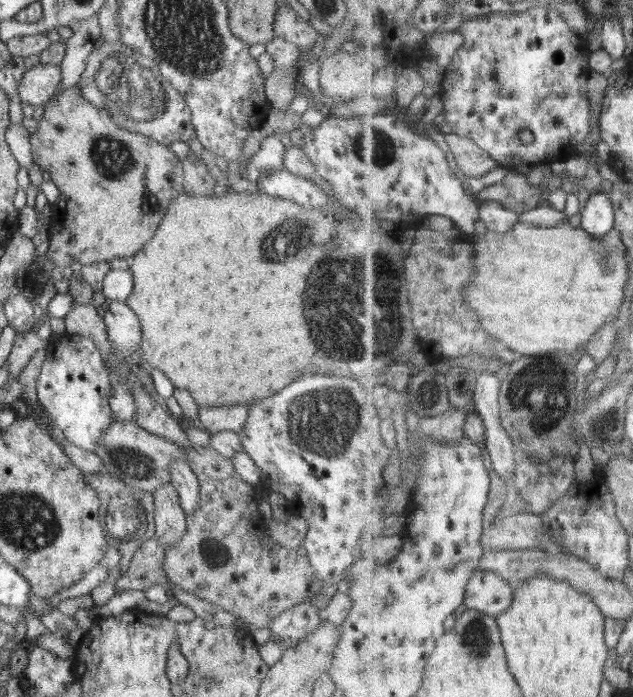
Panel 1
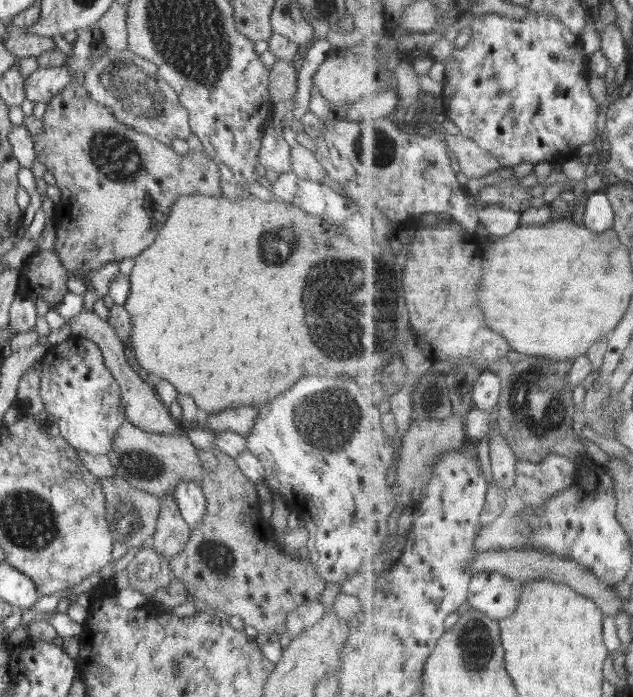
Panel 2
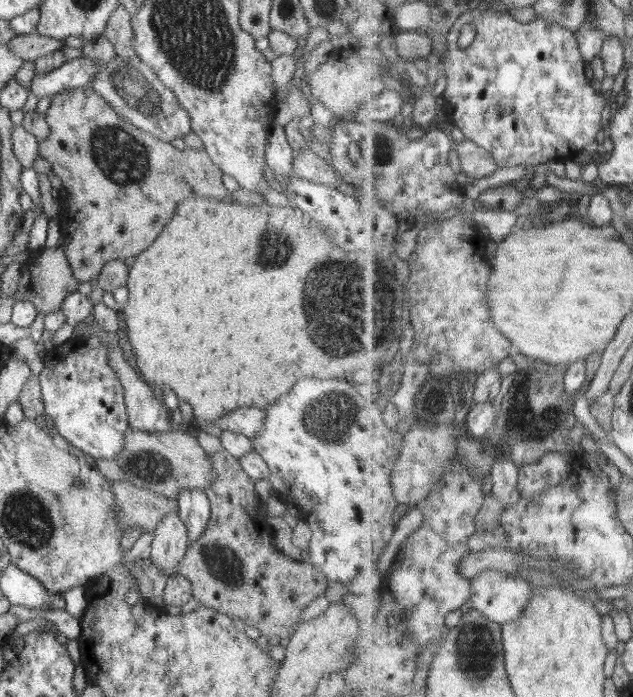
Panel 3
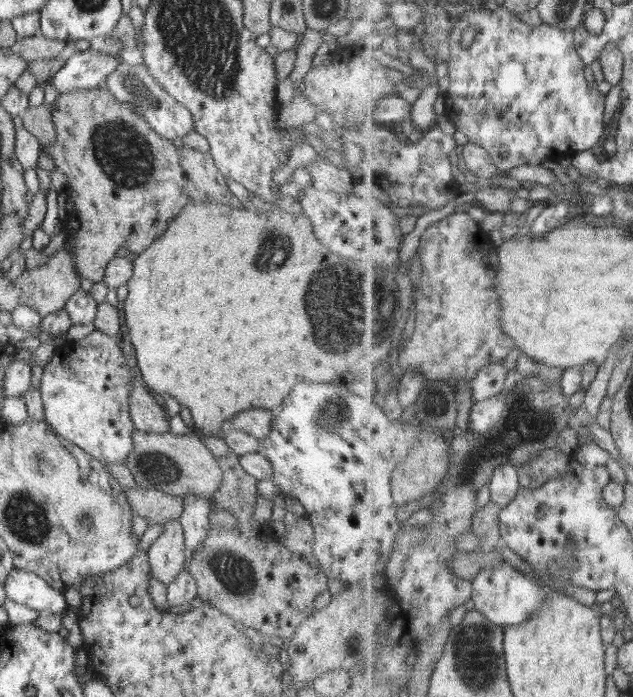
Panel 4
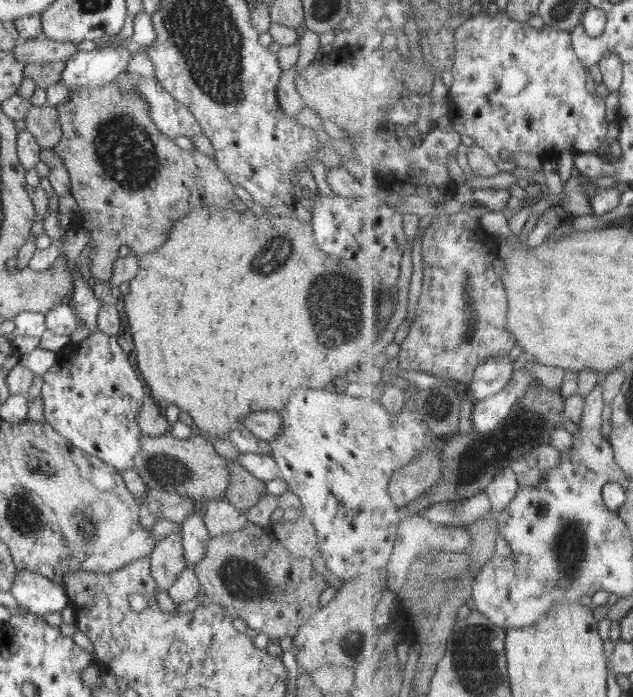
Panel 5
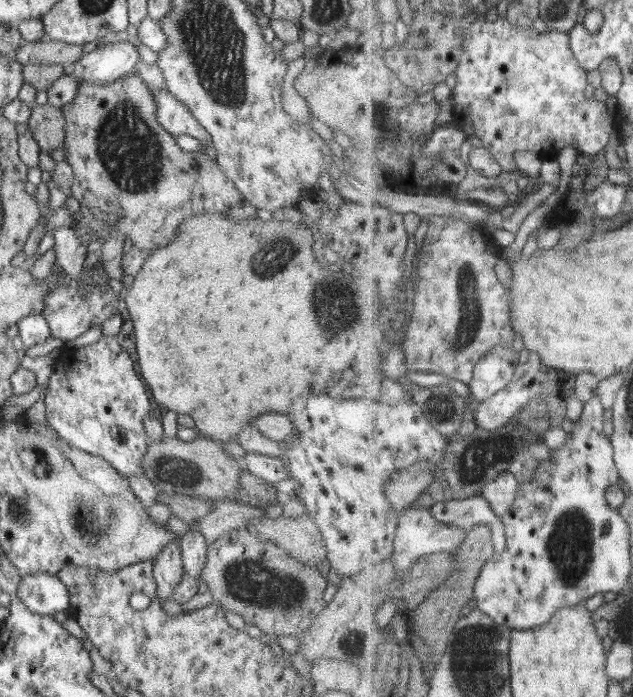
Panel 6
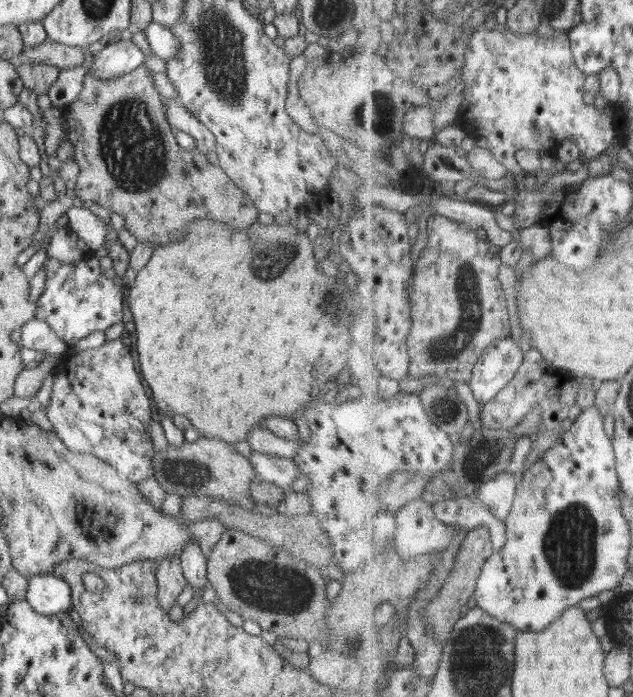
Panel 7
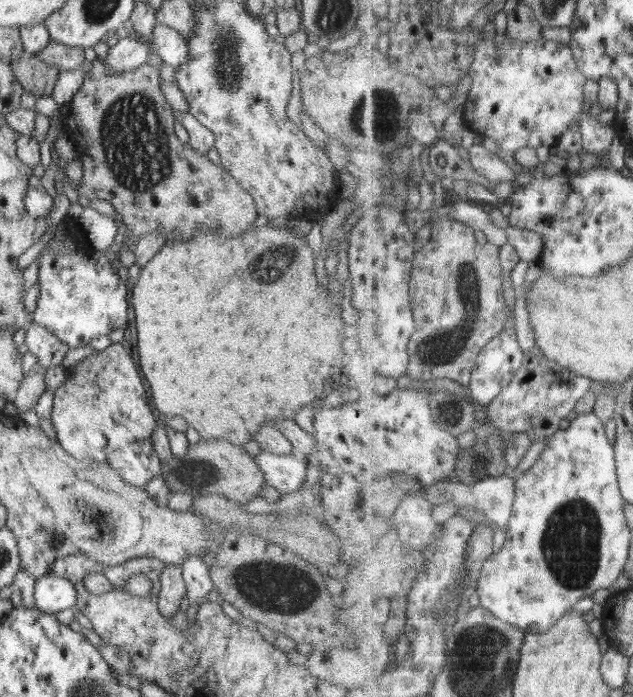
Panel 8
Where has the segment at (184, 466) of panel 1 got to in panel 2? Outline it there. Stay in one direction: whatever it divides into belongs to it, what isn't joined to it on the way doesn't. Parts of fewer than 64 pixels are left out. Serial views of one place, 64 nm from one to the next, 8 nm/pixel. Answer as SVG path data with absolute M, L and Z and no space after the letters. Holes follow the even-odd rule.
M181 480L176 485L173 496L189 531L203 522L207 513L207 502L200 484L191 480Z

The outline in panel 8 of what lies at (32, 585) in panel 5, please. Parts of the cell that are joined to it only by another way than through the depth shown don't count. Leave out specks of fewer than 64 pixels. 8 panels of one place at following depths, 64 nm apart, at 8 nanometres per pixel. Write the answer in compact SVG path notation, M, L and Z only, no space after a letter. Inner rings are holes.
M51 572L37 579L34 598L38 610L54 615L60 610L75 607L77 590L72 581Z

